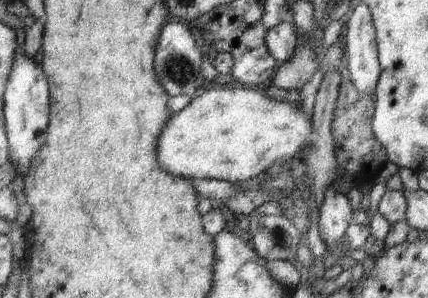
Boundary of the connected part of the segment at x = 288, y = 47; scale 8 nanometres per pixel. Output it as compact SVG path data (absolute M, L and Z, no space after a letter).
M291 20L281 21L279 25L273 25L266 30L265 47L277 65L286 62L293 55L297 40L296 34L295 25Z

